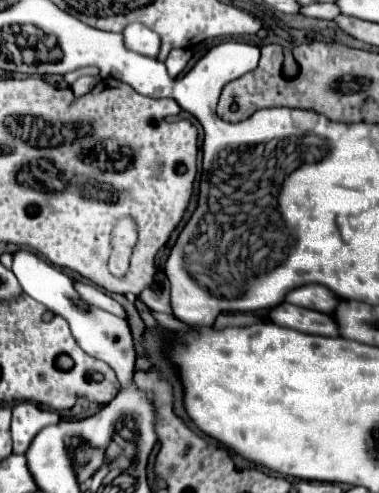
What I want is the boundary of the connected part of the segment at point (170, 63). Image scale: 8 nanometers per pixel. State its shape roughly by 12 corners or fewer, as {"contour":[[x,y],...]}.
{"contour":[[173,49],[165,65],[171,77],[185,69],[191,49]]}

